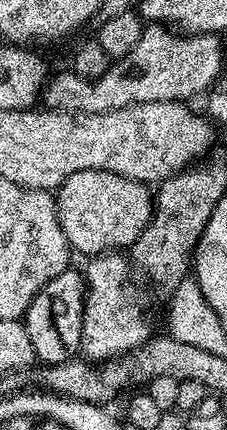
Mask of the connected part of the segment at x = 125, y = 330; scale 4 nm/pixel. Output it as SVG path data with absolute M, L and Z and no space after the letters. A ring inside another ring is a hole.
M122 251L107 252L86 261L87 301L83 303L83 329L79 347L92 362L118 360L140 348L153 335L151 320L143 313L143 300L131 281L133 265Z

